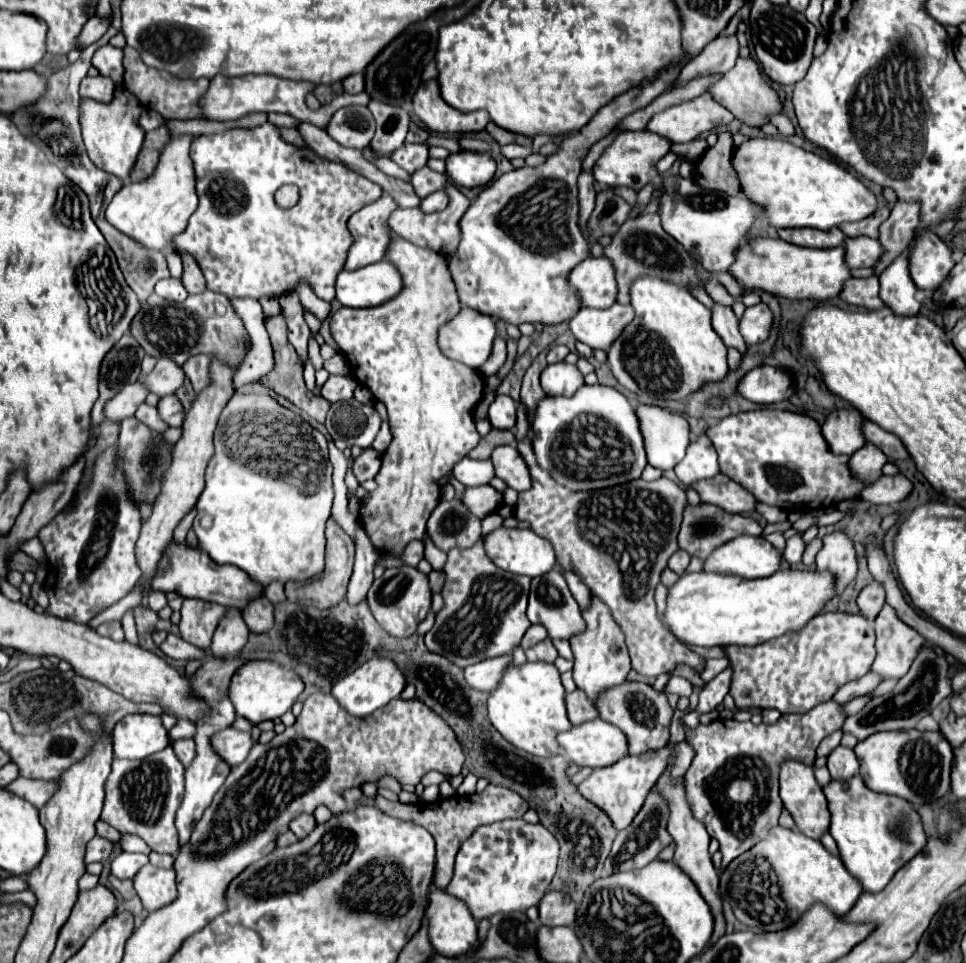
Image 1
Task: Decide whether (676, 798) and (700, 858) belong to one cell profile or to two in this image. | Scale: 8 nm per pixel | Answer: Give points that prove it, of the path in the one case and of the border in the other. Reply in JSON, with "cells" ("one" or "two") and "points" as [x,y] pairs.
{"cells":"one","points":[[690,828]]}

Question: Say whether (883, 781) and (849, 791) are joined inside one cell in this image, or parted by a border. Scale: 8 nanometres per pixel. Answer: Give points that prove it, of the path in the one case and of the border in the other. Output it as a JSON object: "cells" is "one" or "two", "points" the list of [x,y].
{"cells":"two","points":[[859,775],[870,790],[899,796],[916,806]]}

